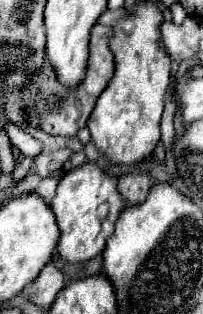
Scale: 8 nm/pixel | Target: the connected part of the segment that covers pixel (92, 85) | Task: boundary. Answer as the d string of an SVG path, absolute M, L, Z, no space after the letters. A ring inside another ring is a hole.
M96 25L92 29L88 73L86 73L86 79L80 83L80 87L64 89L64 85L60 85L56 81L54 69L50 65L42 67L40 73L36 73L32 77L32 81L22 89L24 103L28 107L28 115L30 115L32 125L40 125L50 135L76 135L78 129L86 127L86 121L96 105L96 99L100 97L100 93L106 89L108 81L114 75L114 57L112 57L110 45L108 45L112 35L114 35L114 29L106 27L106 25Z

